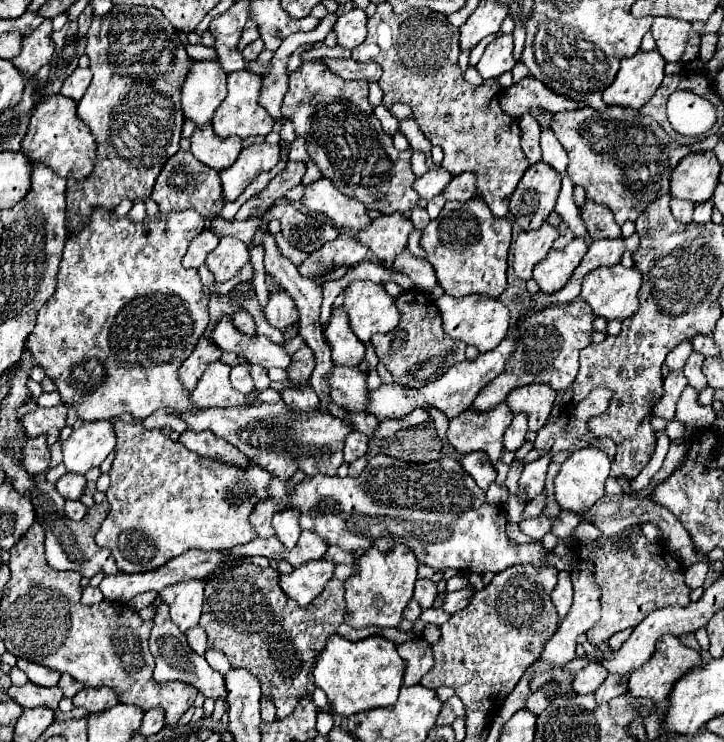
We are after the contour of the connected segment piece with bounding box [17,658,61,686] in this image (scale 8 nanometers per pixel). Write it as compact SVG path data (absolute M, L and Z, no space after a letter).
M19 658L19 660L17 660L17 668L21 668L21 670L27 674L27 678L29 678L33 684L37 684L37 686L53 686L53 684L57 684L59 678L61 678L59 672L53 672L53 670L49 670L49 668L45 668L45 666L39 666L39 664L35 664L35 662L29 662L29 660L25 660L25 658Z

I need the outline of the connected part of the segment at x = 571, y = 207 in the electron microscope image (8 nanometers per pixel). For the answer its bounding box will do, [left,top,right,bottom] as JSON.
[555,188,591,244]

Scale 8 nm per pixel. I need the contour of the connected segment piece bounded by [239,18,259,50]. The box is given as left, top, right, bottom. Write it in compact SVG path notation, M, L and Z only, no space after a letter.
M249 18L247 24L245 24L245 28L243 28L243 36L239 40L239 50L243 50L245 44L251 44L257 38L259 38L259 26L253 22L253 18Z

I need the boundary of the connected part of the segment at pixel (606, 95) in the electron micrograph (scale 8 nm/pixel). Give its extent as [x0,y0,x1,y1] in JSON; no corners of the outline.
[603,50,665,110]

